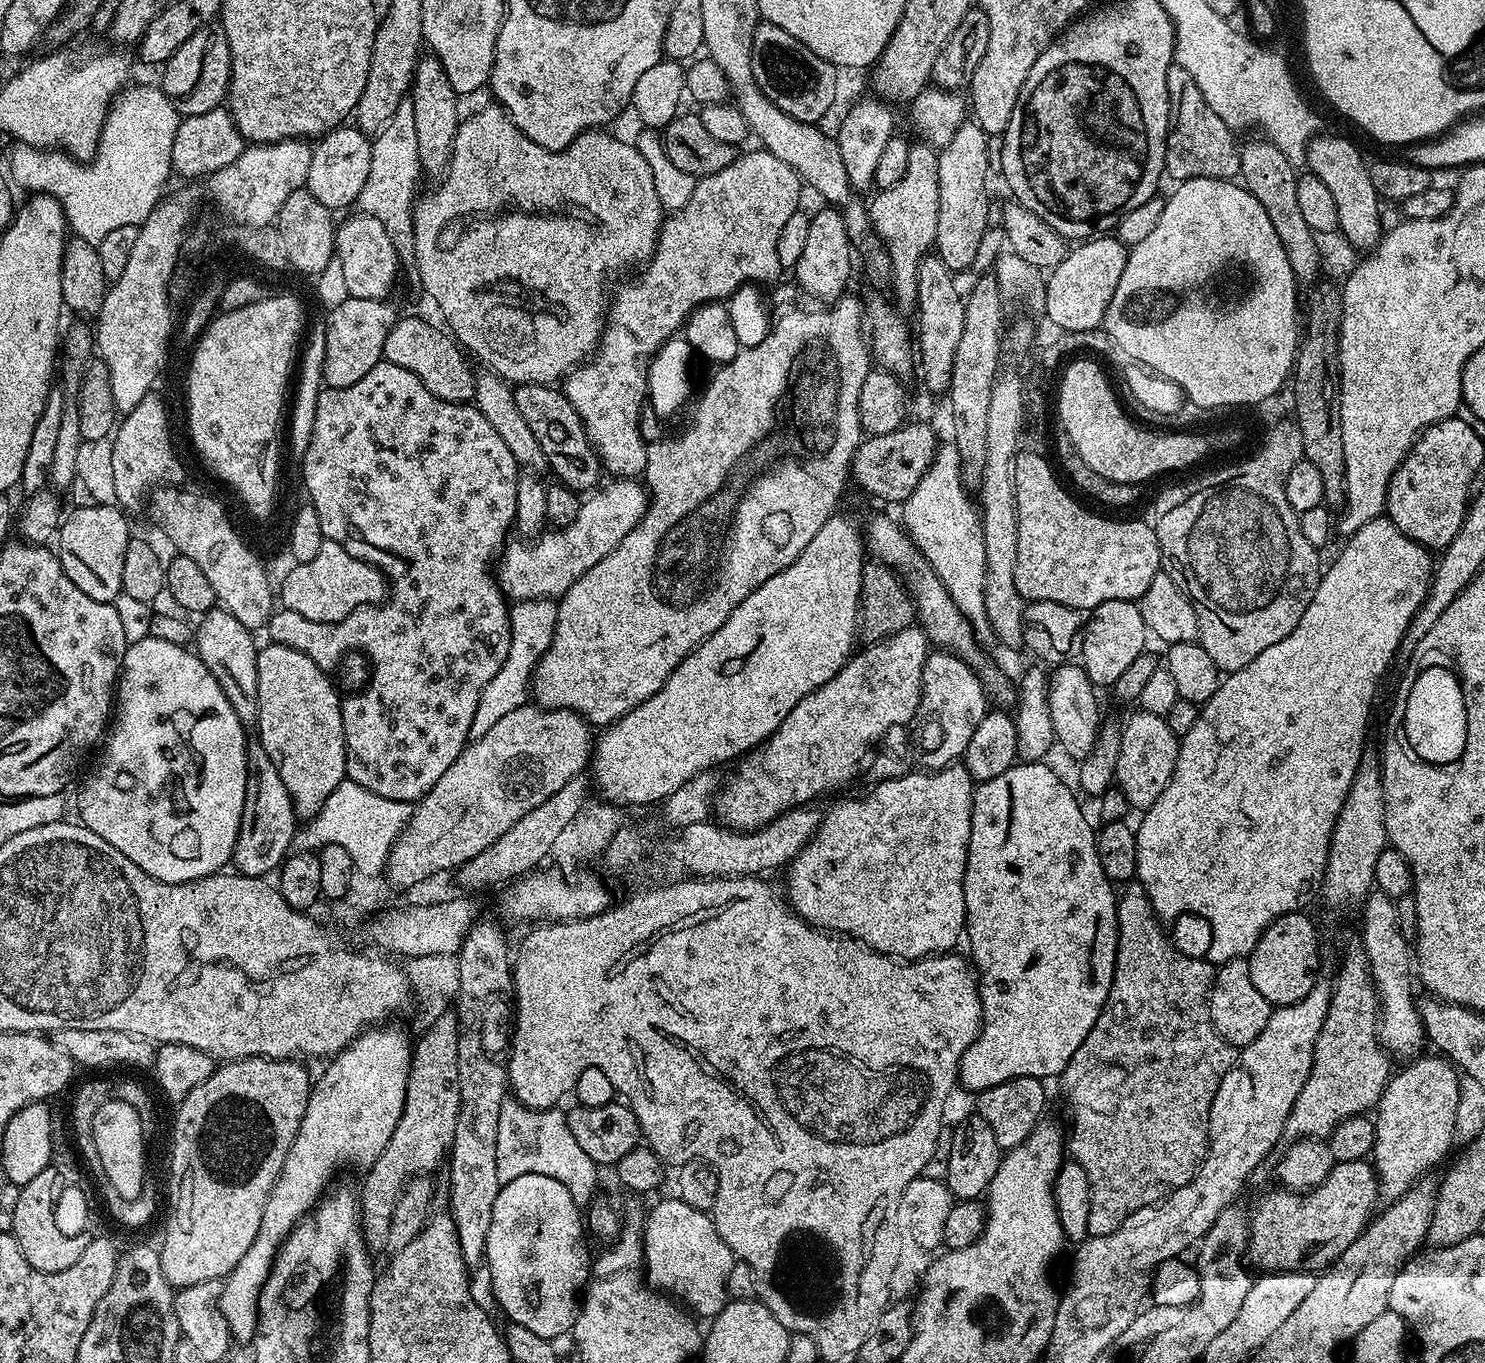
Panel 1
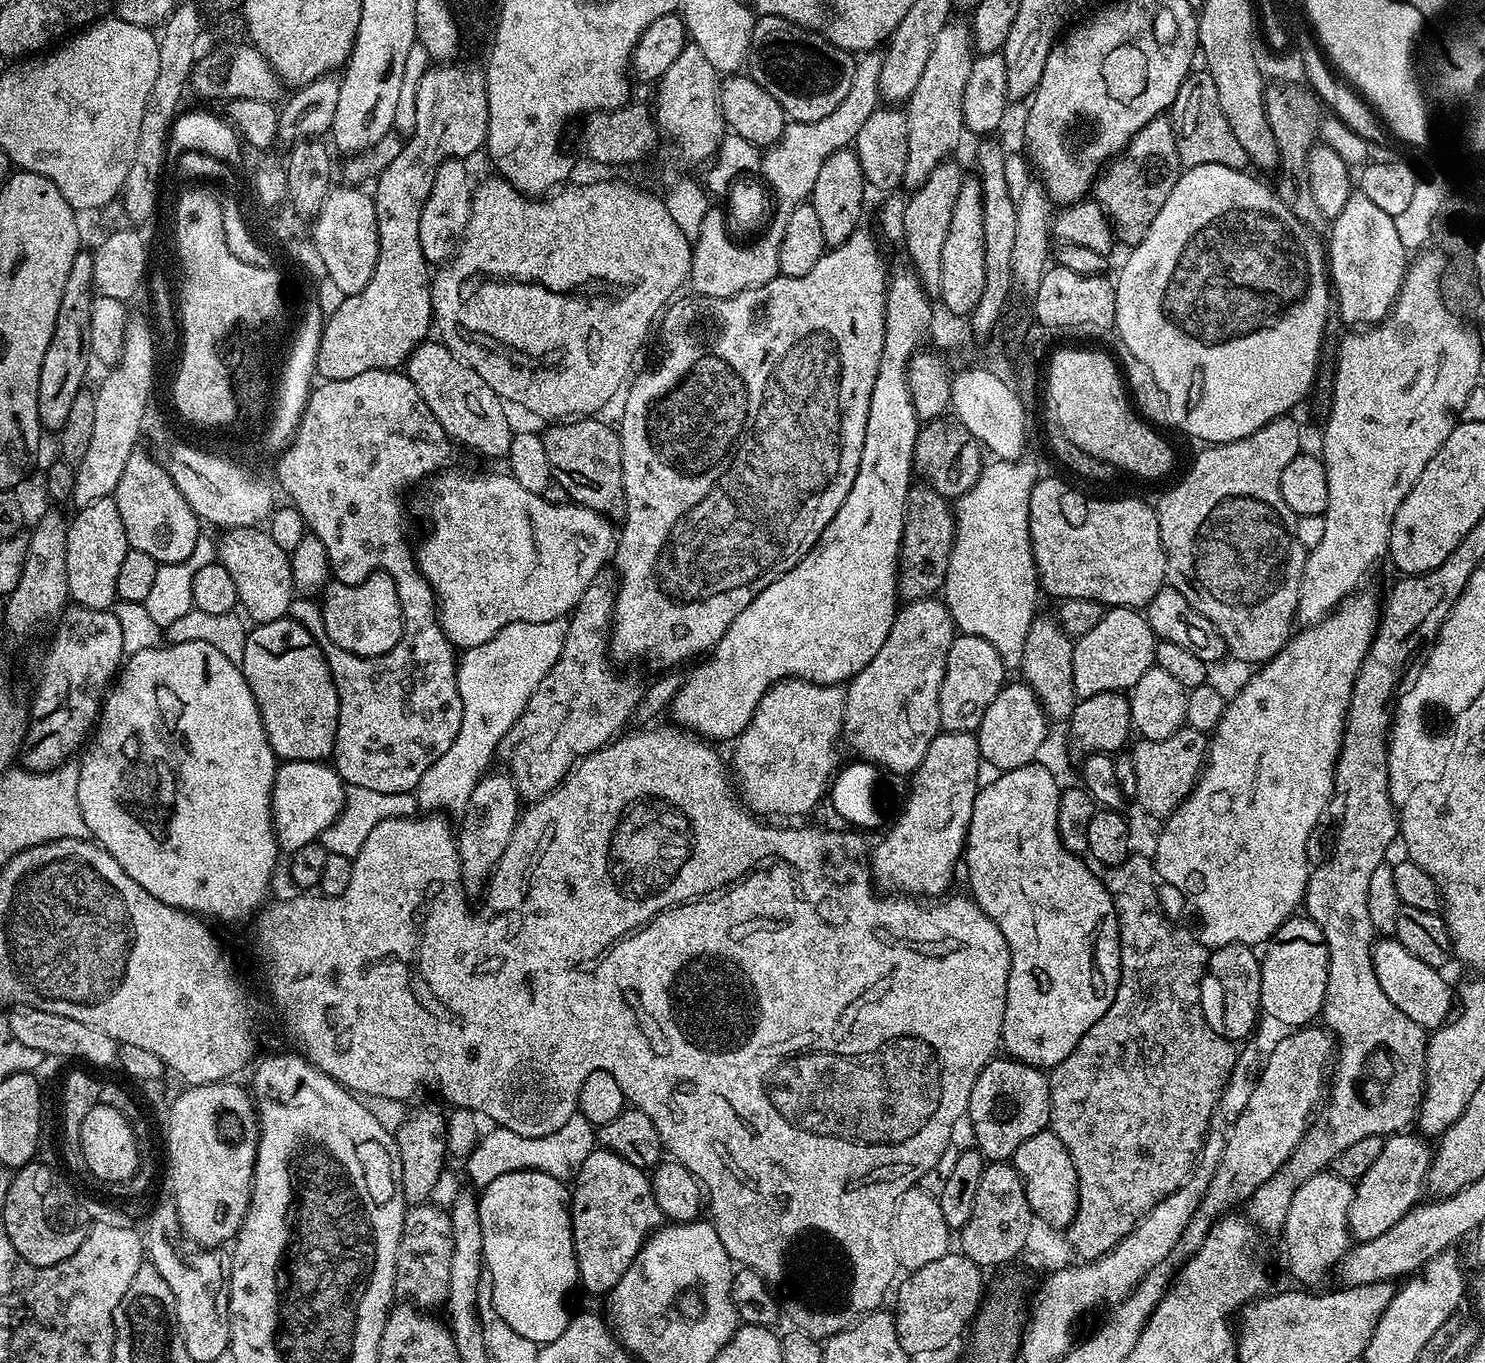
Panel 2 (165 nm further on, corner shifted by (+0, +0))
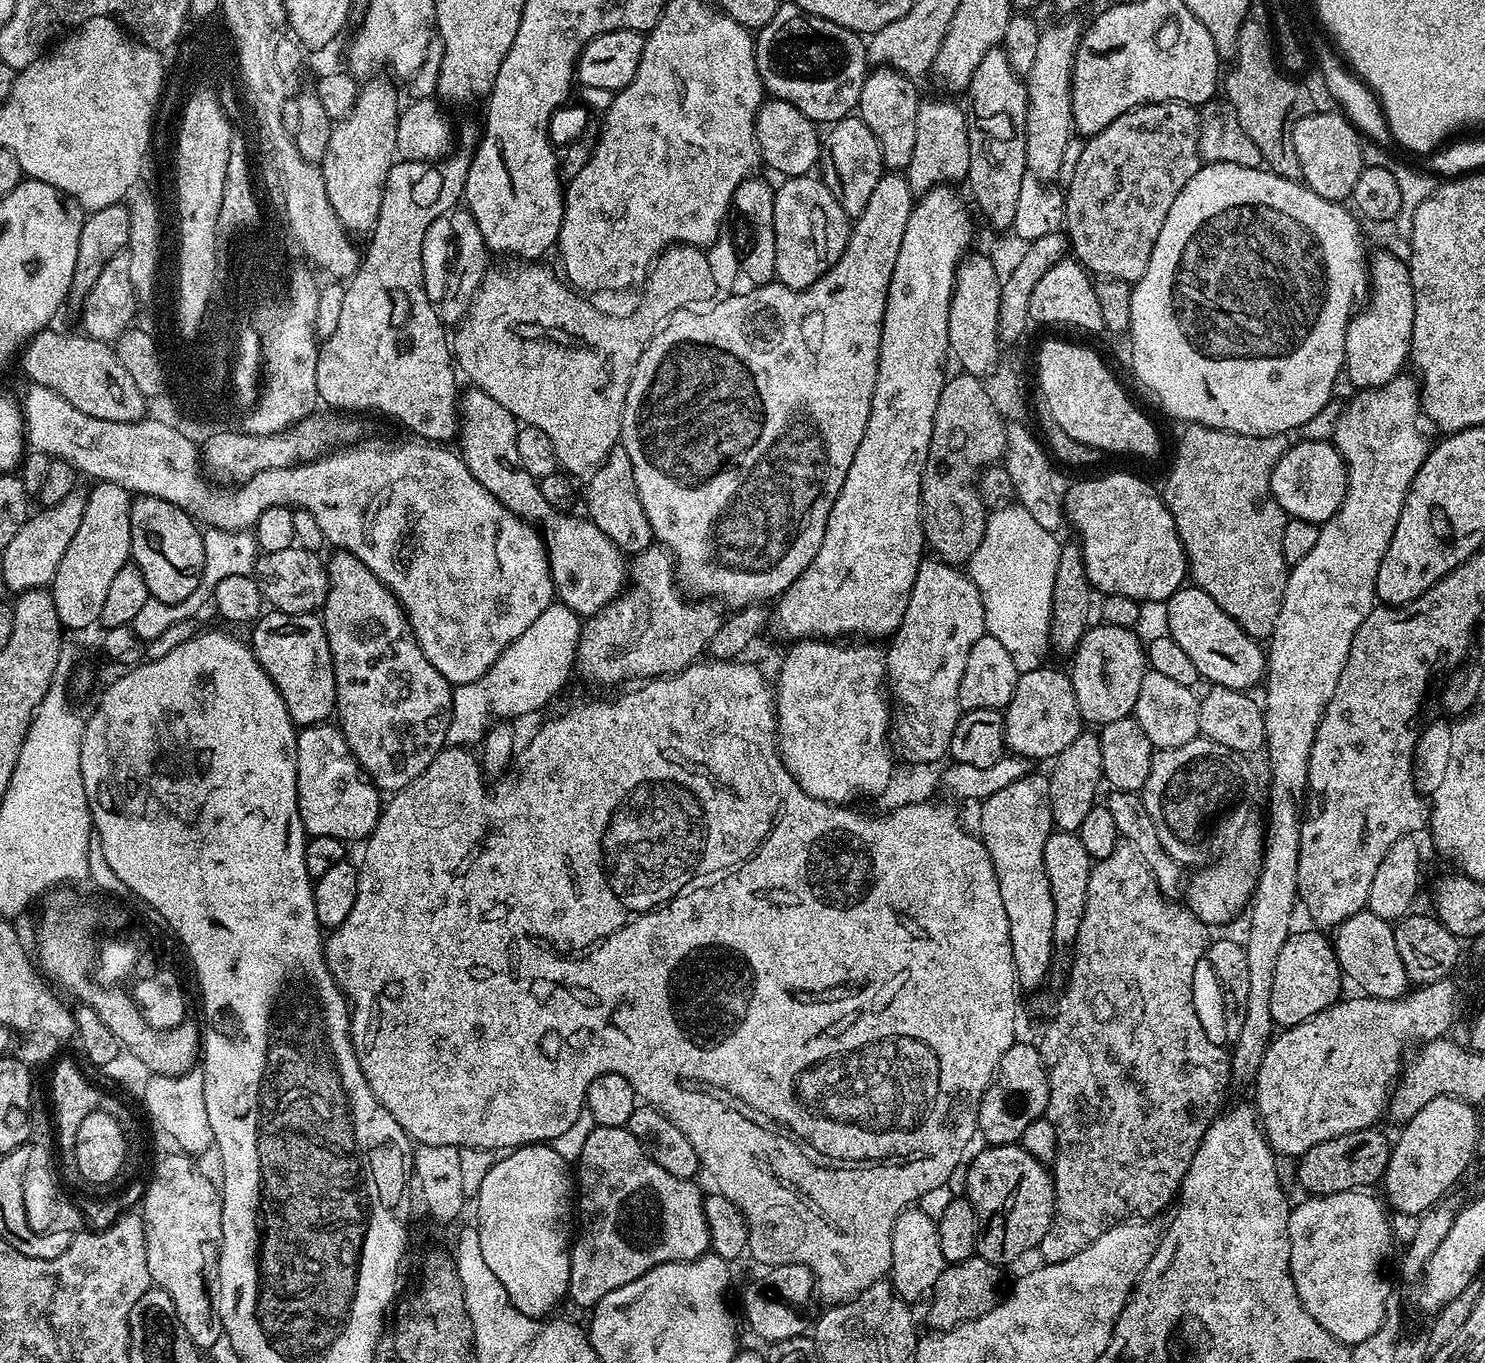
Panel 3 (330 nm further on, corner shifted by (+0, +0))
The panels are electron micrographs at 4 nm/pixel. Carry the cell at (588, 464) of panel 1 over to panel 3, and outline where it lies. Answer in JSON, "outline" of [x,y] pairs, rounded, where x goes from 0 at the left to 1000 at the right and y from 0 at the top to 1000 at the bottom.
{"outline":[[[415,327],[409,332],[409,335],[405,338],[403,343],[401,346],[398,347],[395,350],[396,356],[394,358],[392,358],[392,370],[394,370],[396,372],[396,376],[395,376],[395,381],[397,381],[400,383],[400,386],[403,386],[403,389],[405,389],[405,392],[408,392],[408,395],[411,395],[411,398],[413,400],[414,402],[418,403],[418,406],[420,406],[428,406],[435,404],[440,398],[440,394],[439,393],[439,387],[438,383],[435,380],[435,374],[432,374],[432,368],[430,365],[430,357],[427,357],[427,342],[424,342],[424,333],[422,333],[422,330],[420,327]]]}

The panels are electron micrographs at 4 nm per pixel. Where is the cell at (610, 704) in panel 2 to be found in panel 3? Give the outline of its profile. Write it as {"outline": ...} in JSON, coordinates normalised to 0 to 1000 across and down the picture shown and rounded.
{"outline":[[[440,398],[435,404],[428,406],[424,411],[424,428],[422,433],[418,434],[414,440],[411,440],[405,449],[401,449],[399,452],[395,453],[393,456],[391,462],[391,470],[388,477],[387,492],[391,493],[391,496],[393,499],[397,499],[399,502],[418,502],[420,499],[428,499],[428,500],[436,500],[440,497],[446,496],[452,496],[456,493],[459,493],[460,490],[465,487],[468,487],[475,481],[477,472],[481,465],[484,464],[485,460],[487,459],[488,453],[485,450],[486,444],[480,442],[477,439],[462,439],[461,435],[457,431],[455,425],[455,415],[453,409],[452,405],[444,398]]]}

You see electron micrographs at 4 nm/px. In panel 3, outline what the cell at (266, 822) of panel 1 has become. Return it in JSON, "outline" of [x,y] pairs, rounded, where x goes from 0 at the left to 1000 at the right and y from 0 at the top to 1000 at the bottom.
{"outline":[[[226,530],[208,531],[200,536],[199,582],[205,610],[208,614],[244,617],[250,613],[256,602],[257,582],[238,556],[233,541]]]}

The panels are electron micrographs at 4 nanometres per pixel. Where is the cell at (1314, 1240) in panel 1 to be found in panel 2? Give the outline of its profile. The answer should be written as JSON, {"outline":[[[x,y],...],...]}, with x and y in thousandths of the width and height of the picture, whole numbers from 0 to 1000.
{"outline":[[[938,832],[932,837],[931,847],[923,855],[923,858],[917,861],[917,864],[912,866],[910,884],[908,888],[908,900],[910,906],[914,910],[928,908],[928,905],[933,905],[936,899],[939,899],[951,886],[957,881],[956,877],[960,877],[962,867],[962,856],[964,854],[965,843],[958,833],[948,833],[949,832]]]}

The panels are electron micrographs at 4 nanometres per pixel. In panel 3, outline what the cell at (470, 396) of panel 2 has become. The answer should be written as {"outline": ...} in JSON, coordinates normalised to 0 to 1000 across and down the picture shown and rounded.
{"outline":[[[320,283],[316,285],[308,293],[308,332],[312,341],[319,351],[322,351],[322,354],[325,354],[325,357],[327,357],[327,360],[330,360],[330,362],[333,362],[333,365],[335,365],[338,371],[341,371],[341,374],[356,382],[365,391],[366,403],[369,405],[369,420],[375,439],[380,445],[387,448],[391,453],[405,449],[421,431],[421,409],[411,398],[411,395],[400,386],[399,382],[390,382],[385,379],[388,377],[377,376],[365,365],[362,353],[353,344],[349,336],[347,306],[341,301],[341,298],[338,298],[338,295],[333,295],[329,288]]]}

